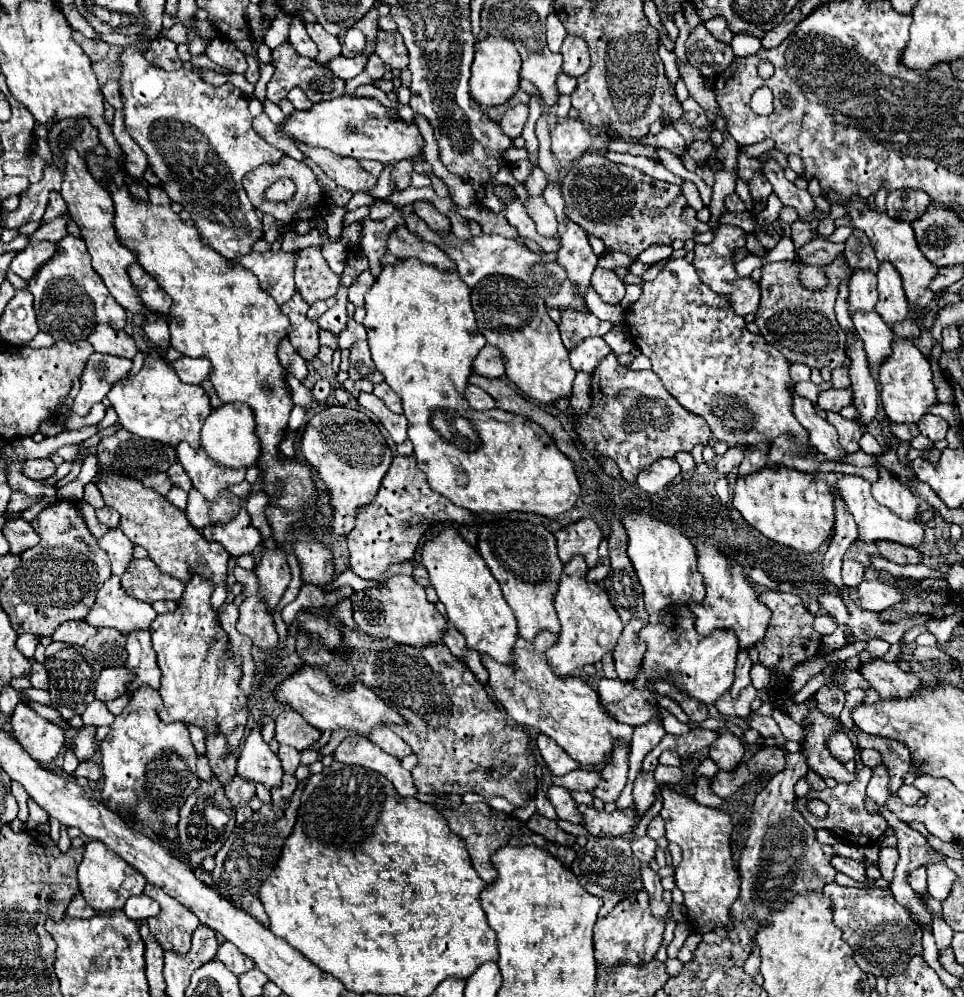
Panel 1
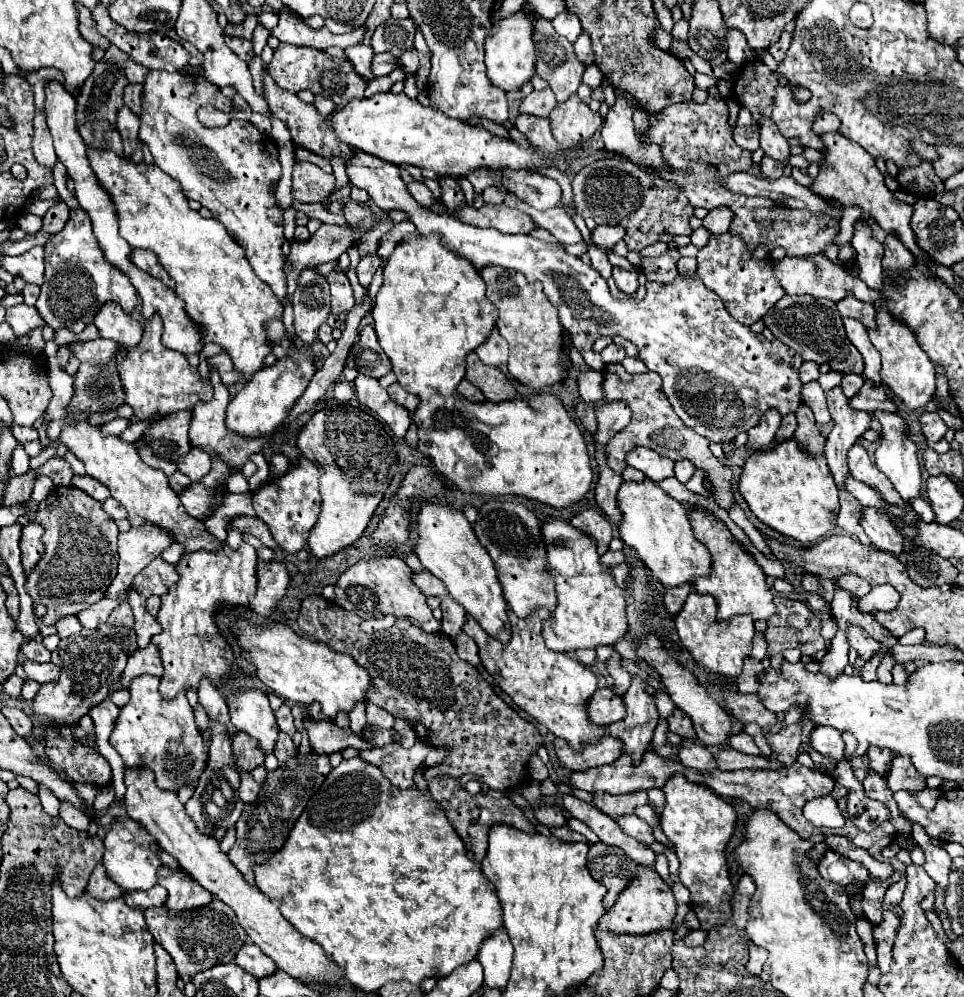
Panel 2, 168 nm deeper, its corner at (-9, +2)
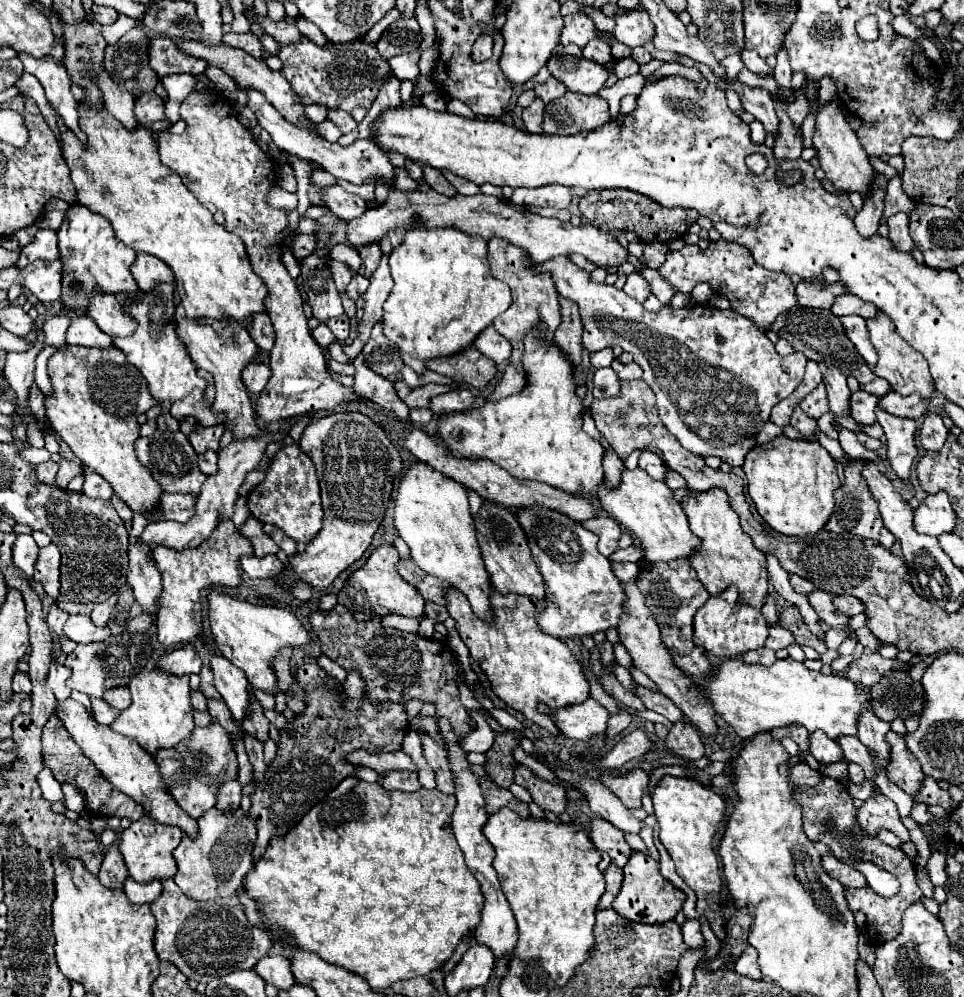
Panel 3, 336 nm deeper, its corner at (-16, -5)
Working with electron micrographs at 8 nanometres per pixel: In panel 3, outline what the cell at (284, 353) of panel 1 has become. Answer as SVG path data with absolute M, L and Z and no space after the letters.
M256 314L254 322L252 322L252 328L248 332L252 334L252 340L258 344L258 348L270 350L274 346L276 336L274 336L274 328L272 328L272 322L270 322L268 314Z

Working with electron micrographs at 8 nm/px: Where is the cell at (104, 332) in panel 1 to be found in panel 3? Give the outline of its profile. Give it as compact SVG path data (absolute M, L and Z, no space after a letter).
M94 296L92 306L88 308L88 316L98 324L102 332L112 338L130 336L138 326L136 320L132 320L132 316L124 312L124 306L116 296Z

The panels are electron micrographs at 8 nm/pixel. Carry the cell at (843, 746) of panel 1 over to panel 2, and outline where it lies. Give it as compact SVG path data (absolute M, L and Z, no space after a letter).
M817 725L811 731L811 747L831 761L841 761L843 751L845 751L841 733L837 733L835 729L829 729L829 727L821 727L821 725Z

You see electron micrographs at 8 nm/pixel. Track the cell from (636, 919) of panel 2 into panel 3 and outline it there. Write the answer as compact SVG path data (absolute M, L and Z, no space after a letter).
M632 852L632 860L624 866L624 882L622 888L612 902L612 908L626 920L642 922L642 924L664 924L676 918L682 910L686 894L678 890L672 882L668 882L658 868L658 862L642 852Z

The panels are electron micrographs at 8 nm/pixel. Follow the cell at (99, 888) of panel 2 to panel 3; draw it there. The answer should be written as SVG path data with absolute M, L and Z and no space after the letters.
M112 844L110 850L104 856L102 868L98 872L98 880L112 890L122 890L124 888L124 880L128 878L128 870L124 868L124 860L118 852L118 846Z

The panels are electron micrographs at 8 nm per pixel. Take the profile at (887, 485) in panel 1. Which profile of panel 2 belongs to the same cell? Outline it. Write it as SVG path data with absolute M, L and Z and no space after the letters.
M877 411L875 417L881 423L881 441L879 441L879 447L875 449L875 465L879 467L879 471L887 475L887 479L893 483L897 493L905 501L911 501L913 497L921 495L921 469L919 469L919 459L917 459L917 445L911 439L909 425L897 413Z

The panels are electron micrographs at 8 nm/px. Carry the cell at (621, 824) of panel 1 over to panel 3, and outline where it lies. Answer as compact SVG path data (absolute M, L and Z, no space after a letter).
M636 770L636 772L628 772L624 776L610 776L610 774L602 774L600 776L602 784L620 798L620 802L632 810L632 808L640 808L642 806L642 794L644 788L648 786L648 774L644 770Z

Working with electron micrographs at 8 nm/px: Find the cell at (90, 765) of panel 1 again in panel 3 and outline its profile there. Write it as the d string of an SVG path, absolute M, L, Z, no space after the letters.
M52 714L44 726L42 732L42 754L44 754L44 762L46 766L50 766L54 778L58 782L74 782L80 792L84 794L86 800L86 810L92 812L92 816L122 816L122 808L132 808L132 816L128 816L132 822L136 822L140 816L136 816L138 812L138 804L130 802L124 794L120 794L112 784L108 784L108 780L100 774L98 768L94 768L94 762L88 760L88 756L82 752L82 748L72 740L70 732L66 730L66 726L60 722L60 718L56 714Z

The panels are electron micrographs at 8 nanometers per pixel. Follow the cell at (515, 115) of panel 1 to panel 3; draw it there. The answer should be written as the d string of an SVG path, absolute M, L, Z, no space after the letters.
M548 78L546 84L534 86L534 92L536 92L536 96L538 96L544 104L552 104L556 98L560 98L560 96L566 94L566 88L564 88L564 84L560 84L556 78Z

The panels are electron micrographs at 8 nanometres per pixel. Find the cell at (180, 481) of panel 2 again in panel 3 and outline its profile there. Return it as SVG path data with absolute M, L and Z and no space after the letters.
M156 430L148 438L138 438L136 440L136 454L140 456L140 462L156 476L164 492L182 492L182 494L198 494L202 482L206 476L196 468L196 452L190 446L188 438L178 430L178 432L160 432Z

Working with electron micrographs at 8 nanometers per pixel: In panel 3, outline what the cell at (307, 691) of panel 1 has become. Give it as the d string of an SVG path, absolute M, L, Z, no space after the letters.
M212 592L208 600L210 600L210 628L216 638L218 650L234 666L238 666L248 676L248 680L252 680L252 688L264 690L268 694L280 694L282 690L276 678L274 660L286 646L296 650L312 642L304 626L296 620L294 614L282 608L258 606L218 592Z

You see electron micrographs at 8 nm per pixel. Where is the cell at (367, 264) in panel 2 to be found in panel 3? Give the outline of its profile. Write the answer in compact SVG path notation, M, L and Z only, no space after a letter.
M370 244L370 248L362 248L360 256L364 262L364 276L370 280L374 276L374 270L380 266L380 258L382 258L380 244Z

